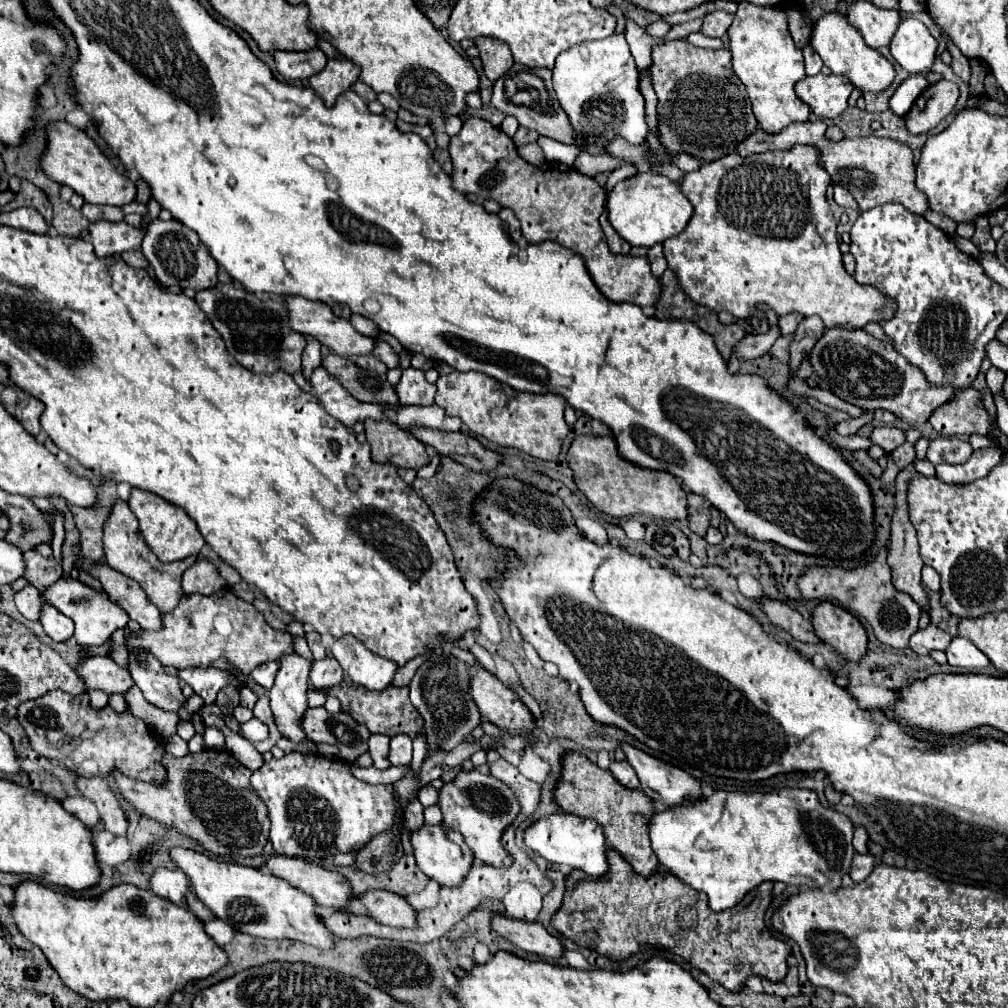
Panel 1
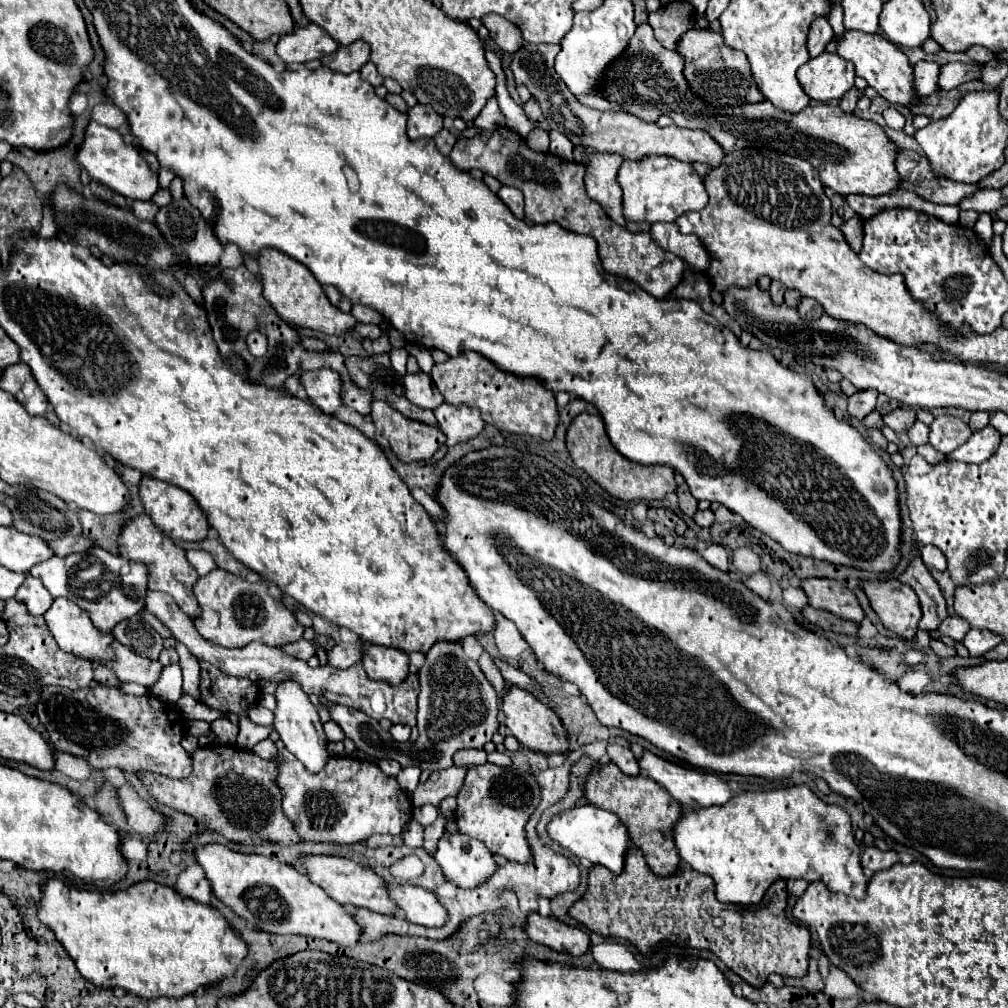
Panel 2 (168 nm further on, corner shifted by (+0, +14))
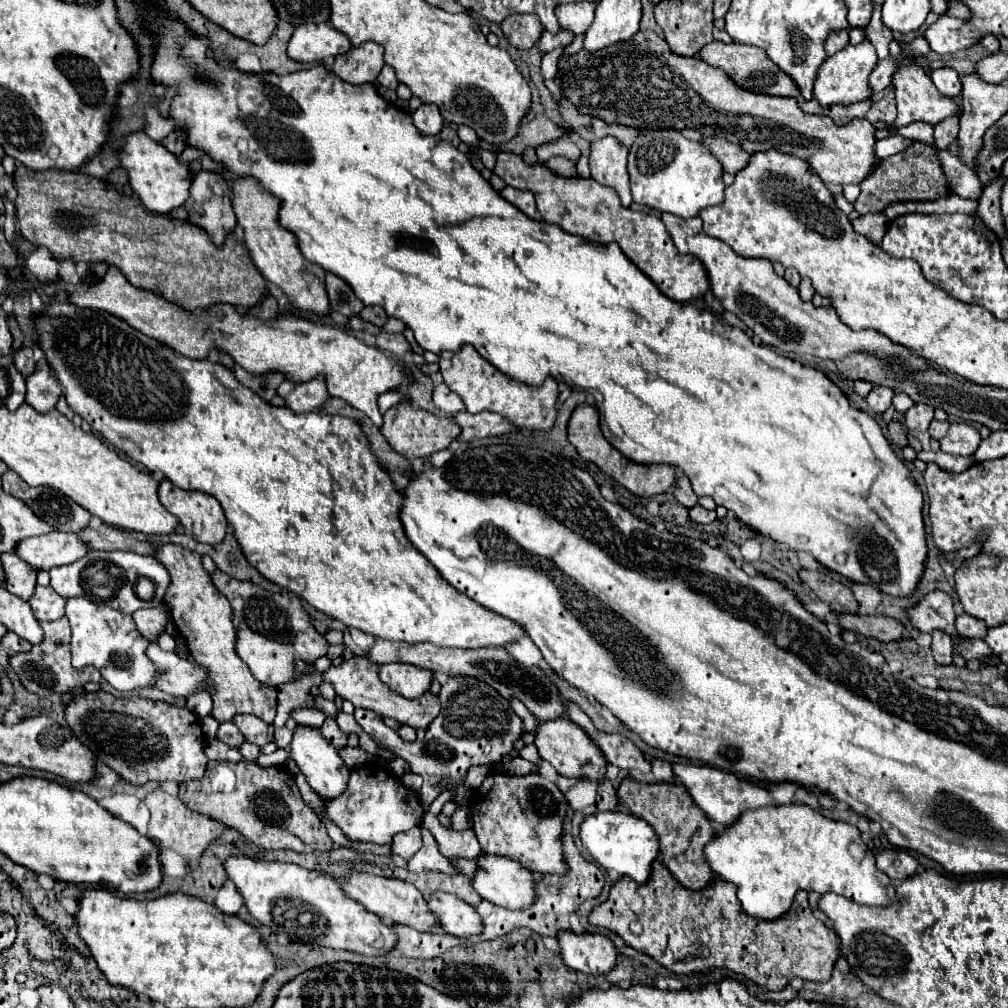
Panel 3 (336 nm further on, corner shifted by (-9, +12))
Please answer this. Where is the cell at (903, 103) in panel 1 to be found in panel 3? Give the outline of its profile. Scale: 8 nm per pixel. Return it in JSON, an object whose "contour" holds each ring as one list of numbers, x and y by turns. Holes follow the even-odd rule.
{"contour":[[939,68,933,70,929,76,941,94,949,98,957,98,961,94,961,78,953,68]]}

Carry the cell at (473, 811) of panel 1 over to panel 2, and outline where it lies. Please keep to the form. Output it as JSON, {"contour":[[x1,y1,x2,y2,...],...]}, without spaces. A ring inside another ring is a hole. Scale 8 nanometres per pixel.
{"contour":[[470,766,464,786,458,792,456,824,462,834,484,842,492,854,500,854,510,862,532,862,532,850,526,838,526,822,540,804,540,786,530,772,508,766]]}

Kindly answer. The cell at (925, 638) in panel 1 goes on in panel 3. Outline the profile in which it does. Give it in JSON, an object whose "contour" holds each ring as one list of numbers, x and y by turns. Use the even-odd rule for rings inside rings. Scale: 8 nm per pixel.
{"contour":[[969,614,957,616,955,628,957,628,957,632,959,632,961,636,965,636,965,638,983,638,985,632,987,632,985,622,981,622,979,618,973,618,973,616,969,616]]}

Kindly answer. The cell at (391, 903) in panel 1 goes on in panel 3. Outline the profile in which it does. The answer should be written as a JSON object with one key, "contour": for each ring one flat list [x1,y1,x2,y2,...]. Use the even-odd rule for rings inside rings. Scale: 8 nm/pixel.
{"contour":[[433,892,427,898,427,906,439,920,443,932,453,936,471,936,481,932,481,916,473,906,447,892]]}

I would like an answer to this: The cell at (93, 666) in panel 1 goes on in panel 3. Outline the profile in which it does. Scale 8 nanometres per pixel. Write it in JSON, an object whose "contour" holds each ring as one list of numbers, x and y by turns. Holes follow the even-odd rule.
{"contour":[[151,644,147,648,147,658,159,670,155,686,171,696,185,698,193,692,199,692,201,682,209,682,205,670,199,664,191,664,187,658,181,658,175,652,165,652]]}

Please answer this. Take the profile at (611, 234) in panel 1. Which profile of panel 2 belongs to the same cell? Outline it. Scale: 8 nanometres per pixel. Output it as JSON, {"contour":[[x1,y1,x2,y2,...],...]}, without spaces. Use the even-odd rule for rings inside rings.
{"contour":[[594,152,586,160,586,192,592,200,600,202,600,206,606,210,606,214,620,226,626,224,622,216,622,190,616,180,616,172,622,164,622,158,618,154,606,154,606,152]]}

